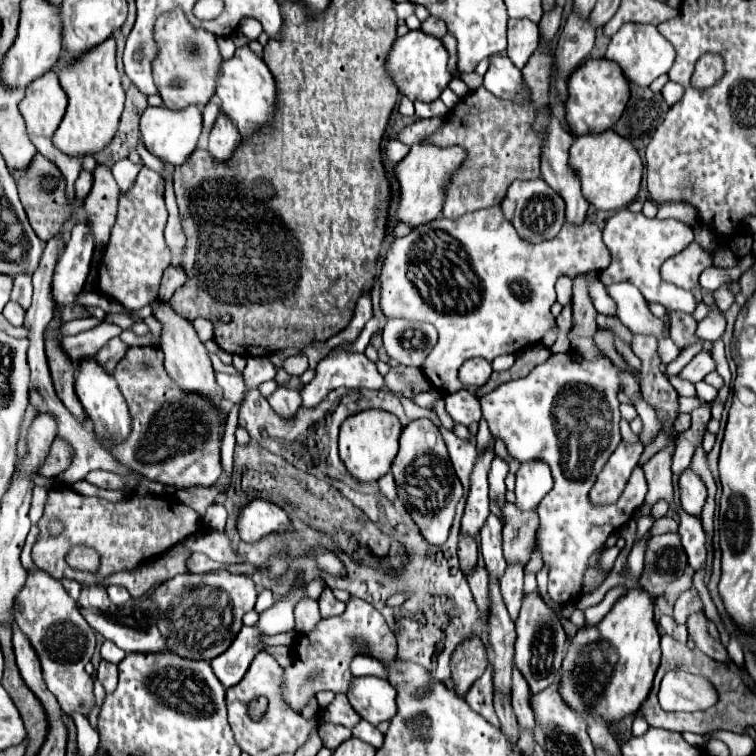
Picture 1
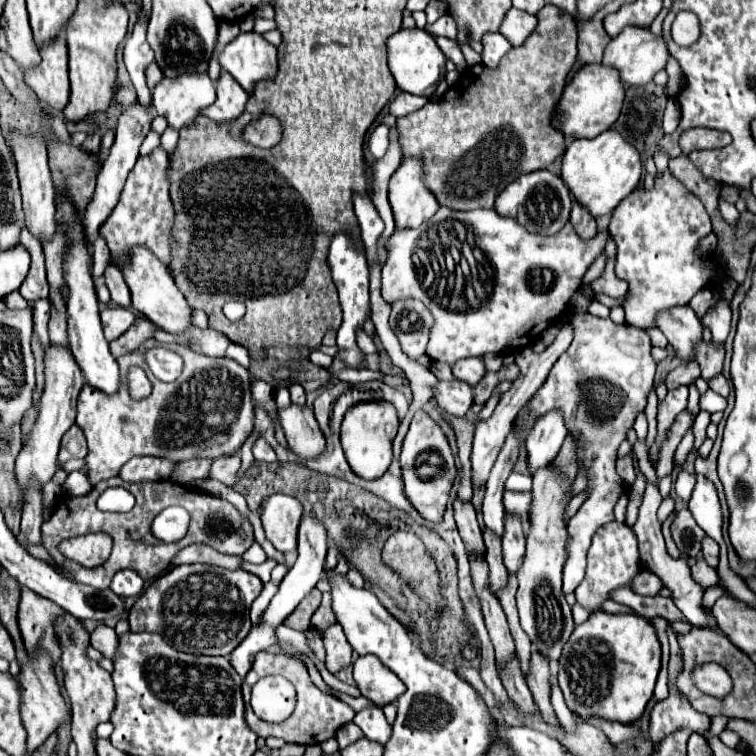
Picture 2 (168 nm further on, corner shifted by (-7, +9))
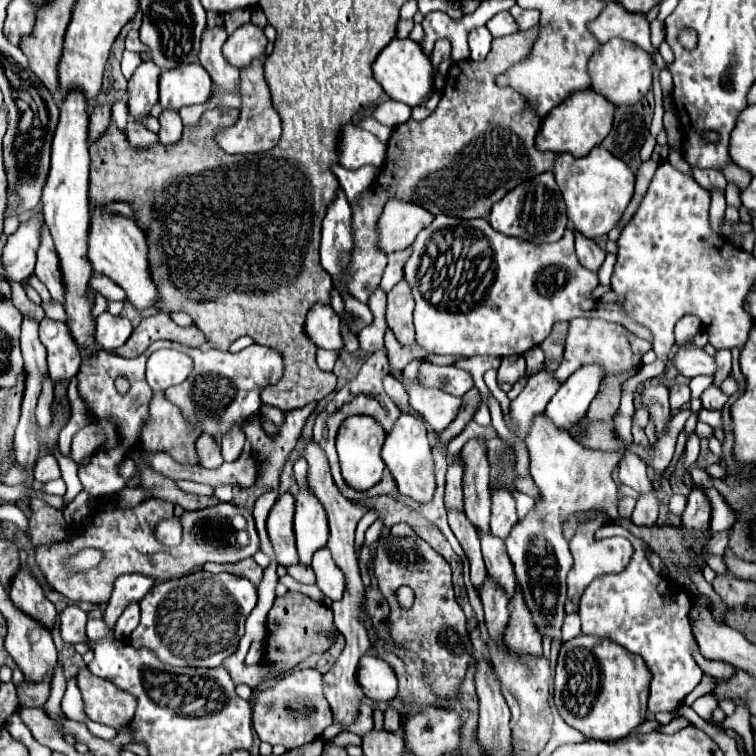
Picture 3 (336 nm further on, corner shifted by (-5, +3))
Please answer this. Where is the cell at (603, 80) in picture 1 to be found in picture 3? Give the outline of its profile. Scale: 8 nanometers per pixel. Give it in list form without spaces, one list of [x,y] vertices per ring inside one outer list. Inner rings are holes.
[[[584,90],[576,92],[570,98],[566,98],[558,108],[550,110],[550,114],[542,120],[536,146],[538,150],[550,150],[550,152],[568,152],[574,158],[586,156],[594,146],[598,146],[606,134],[612,128],[612,116],[614,116],[614,106],[596,94],[594,90]]]

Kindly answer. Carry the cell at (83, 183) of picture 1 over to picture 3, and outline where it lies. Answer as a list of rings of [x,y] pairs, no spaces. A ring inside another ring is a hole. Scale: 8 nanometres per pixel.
[[[102,104],[102,106],[96,106],[90,114],[90,140],[94,142],[96,138],[100,138],[104,132],[106,132],[106,126],[110,124],[110,106],[108,104]]]

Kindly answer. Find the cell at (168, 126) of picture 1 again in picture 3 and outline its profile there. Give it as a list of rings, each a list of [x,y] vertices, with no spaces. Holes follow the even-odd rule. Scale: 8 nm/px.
[[[196,62],[160,74],[160,104],[162,108],[180,110],[188,104],[204,104],[210,98],[212,80]]]

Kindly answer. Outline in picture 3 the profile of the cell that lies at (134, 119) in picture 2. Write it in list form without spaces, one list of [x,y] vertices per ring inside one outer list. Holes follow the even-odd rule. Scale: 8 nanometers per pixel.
[[[144,60],[134,76],[128,80],[128,108],[132,120],[140,122],[140,118],[148,116],[150,108],[158,102],[160,72],[162,70],[158,70],[154,62]]]

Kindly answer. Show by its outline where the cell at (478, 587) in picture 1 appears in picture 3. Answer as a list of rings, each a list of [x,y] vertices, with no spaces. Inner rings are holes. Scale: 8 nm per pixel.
[[[450,464],[446,470],[446,508],[462,508],[462,466]]]

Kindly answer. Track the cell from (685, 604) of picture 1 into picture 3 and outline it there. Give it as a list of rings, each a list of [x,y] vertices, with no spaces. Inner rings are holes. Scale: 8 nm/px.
[[[728,530],[726,534],[716,534],[716,536],[712,536],[712,540],[710,540],[710,544],[702,550],[702,556],[706,554],[706,552],[714,552],[714,554],[724,554],[724,548],[728,546],[728,538],[730,538],[730,532],[732,530]]]

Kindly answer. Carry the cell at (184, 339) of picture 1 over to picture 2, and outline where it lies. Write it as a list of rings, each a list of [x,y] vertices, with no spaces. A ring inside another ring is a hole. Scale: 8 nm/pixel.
[[[134,248],[132,256],[126,260],[128,266],[122,270],[122,274],[132,292],[132,306],[170,334],[182,334],[184,330],[192,328],[192,308],[188,306],[184,294],[176,288],[172,276],[166,272],[166,266],[146,248]]]

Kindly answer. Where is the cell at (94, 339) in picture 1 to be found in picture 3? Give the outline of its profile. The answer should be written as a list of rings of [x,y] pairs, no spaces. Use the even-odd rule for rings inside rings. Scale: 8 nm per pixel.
[[[102,312],[96,318],[96,342],[100,348],[114,352],[120,348],[132,334],[132,324],[128,318],[122,316],[112,316],[110,312]]]

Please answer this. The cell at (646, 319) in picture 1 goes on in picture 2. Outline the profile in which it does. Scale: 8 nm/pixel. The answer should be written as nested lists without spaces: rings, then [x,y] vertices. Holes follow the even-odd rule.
[[[688,304],[658,312],[656,328],[664,332],[682,360],[694,360],[694,344],[702,338],[702,324]]]

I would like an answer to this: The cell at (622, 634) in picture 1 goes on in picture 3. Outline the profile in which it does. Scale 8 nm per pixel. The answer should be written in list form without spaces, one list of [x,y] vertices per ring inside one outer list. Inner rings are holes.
[[[576,636],[562,644],[556,664],[556,678],[554,678],[554,704],[558,714],[564,718],[568,726],[578,730],[586,740],[622,740],[626,738],[636,726],[646,720],[646,702],[648,702],[648,686],[650,686],[650,670],[642,662],[642,658],[622,650],[622,646],[594,638],[594,636]]]

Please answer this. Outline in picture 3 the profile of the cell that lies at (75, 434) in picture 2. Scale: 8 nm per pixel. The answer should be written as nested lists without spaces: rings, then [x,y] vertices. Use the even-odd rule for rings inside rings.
[[[92,422],[86,428],[82,428],[72,440],[72,458],[74,458],[74,462],[80,462],[82,458],[94,454],[94,450],[98,446],[102,446],[102,432]]]

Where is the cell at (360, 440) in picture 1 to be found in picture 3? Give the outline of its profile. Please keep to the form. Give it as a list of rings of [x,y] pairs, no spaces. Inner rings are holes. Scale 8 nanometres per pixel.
[[[350,416],[342,422],[342,426],[338,430],[338,438],[336,438],[336,450],[338,450],[338,458],[340,458],[342,478],[346,480],[346,484],[350,488],[354,488],[358,492],[366,492],[368,488],[372,488],[374,484],[380,482],[382,470],[386,468],[380,458],[384,438],[386,438],[386,432],[370,416]]]

